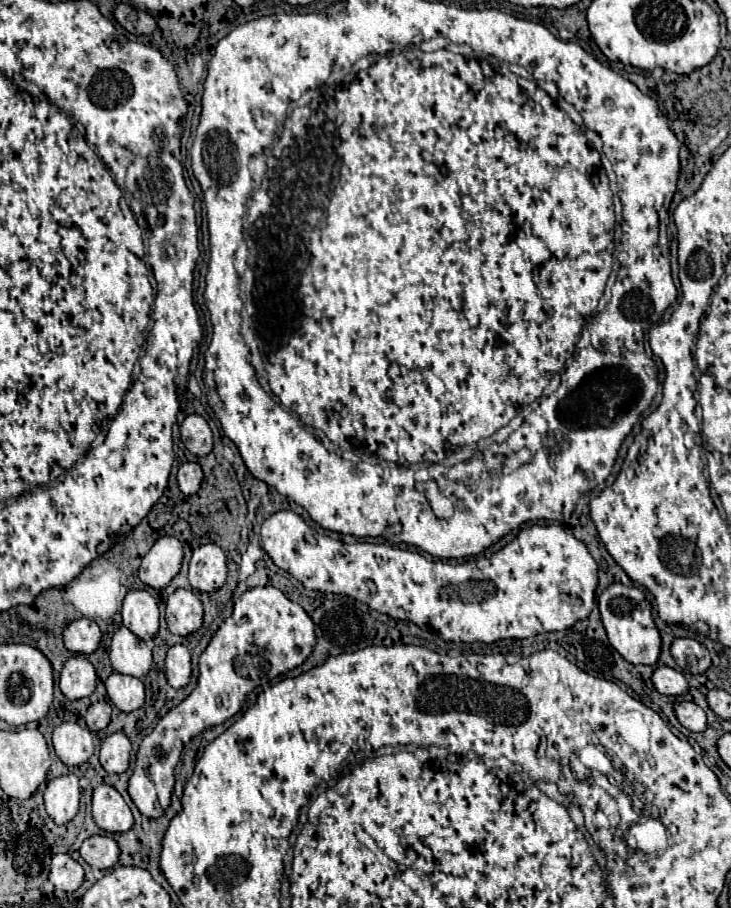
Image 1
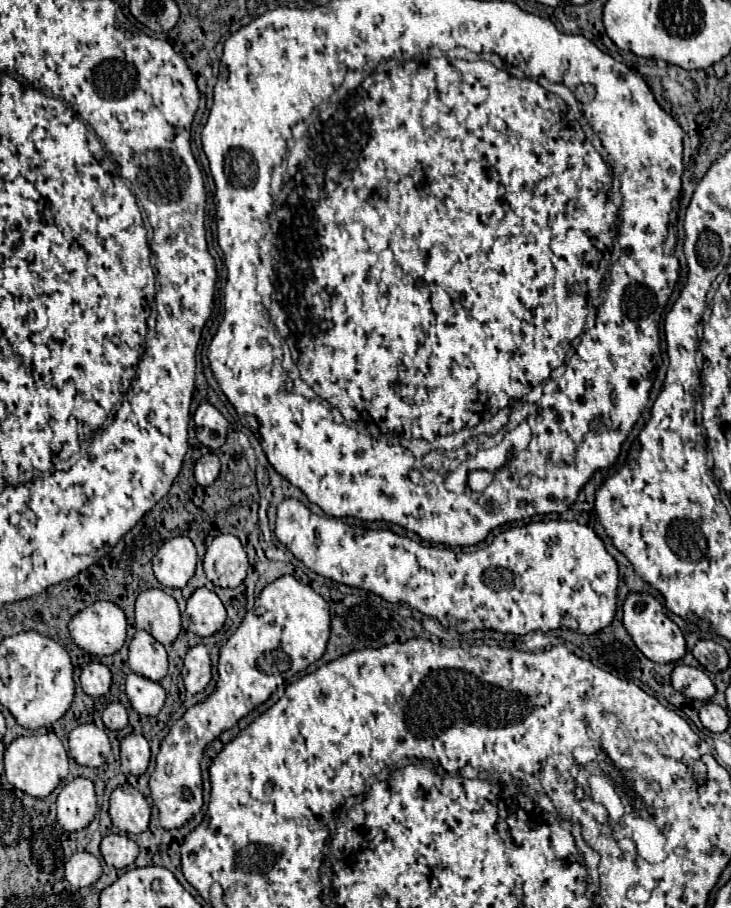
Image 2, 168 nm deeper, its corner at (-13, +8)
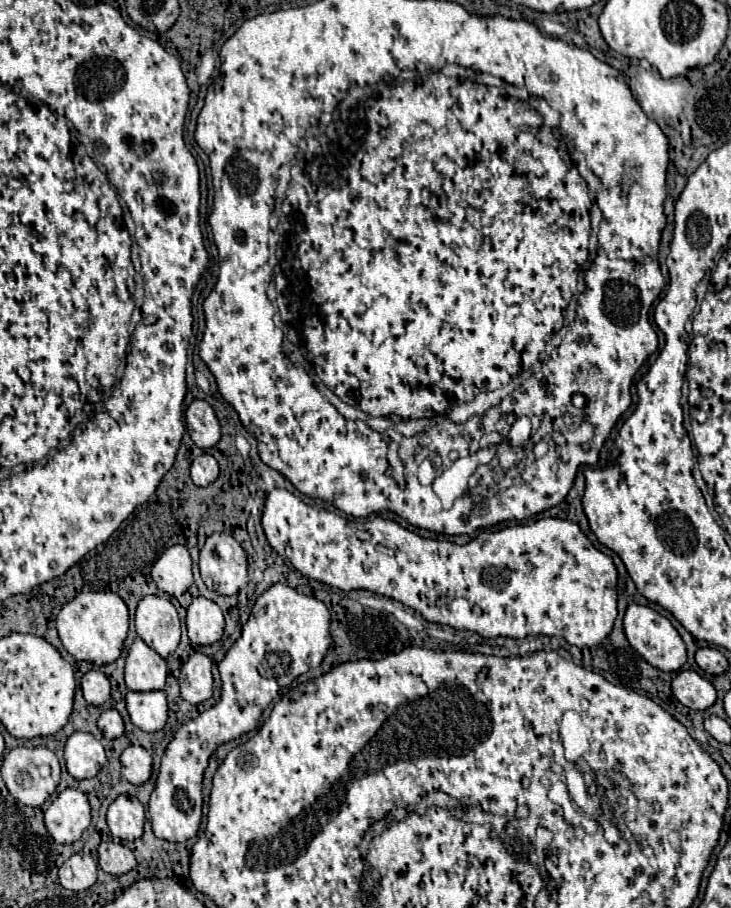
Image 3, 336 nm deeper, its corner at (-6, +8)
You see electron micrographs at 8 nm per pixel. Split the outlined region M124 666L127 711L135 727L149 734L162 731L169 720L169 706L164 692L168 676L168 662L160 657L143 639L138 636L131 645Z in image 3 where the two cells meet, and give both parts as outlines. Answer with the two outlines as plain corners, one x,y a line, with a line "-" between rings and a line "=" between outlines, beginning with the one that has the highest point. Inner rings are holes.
138,636
131,645
124,666
128,691
148,692
164,690
168,676
168,662
160,657
=
164,690
128,691
126,703
133,725
149,734
162,731
169,720
169,706

